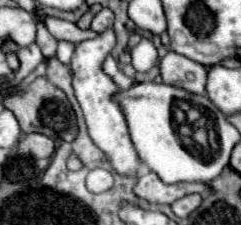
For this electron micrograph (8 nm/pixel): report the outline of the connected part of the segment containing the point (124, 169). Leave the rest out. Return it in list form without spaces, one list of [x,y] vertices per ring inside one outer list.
[[[113,29],[103,31],[97,39],[81,41],[75,47],[75,53],[73,53],[71,63],[69,63],[71,83],[73,83],[75,97],[81,105],[81,109],[83,109],[85,123],[87,123],[87,129],[89,129],[89,137],[93,139],[93,143],[105,153],[105,157],[111,161],[111,165],[117,173],[135,175],[137,169],[139,169],[139,157],[137,157],[135,147],[131,143],[127,121],[125,121],[125,115],[121,111],[121,105],[115,101],[115,95],[119,93],[119,87],[103,71],[103,61],[107,59],[107,55],[111,55],[111,51],[115,49],[115,43],[117,43],[117,39],[115,39]]]

